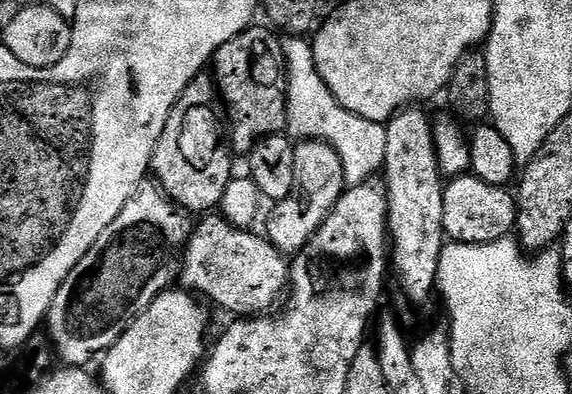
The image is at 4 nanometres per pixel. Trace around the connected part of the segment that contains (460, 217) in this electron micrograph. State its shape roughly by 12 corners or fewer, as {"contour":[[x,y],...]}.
{"contour":[[472,174],[443,189],[443,231],[463,243],[508,237],[516,195]]}

